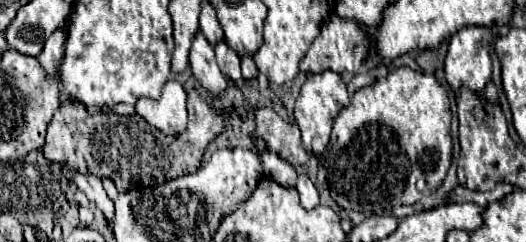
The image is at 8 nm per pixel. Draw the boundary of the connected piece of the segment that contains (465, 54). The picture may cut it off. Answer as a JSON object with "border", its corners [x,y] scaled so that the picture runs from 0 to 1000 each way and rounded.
{"border":[[[890,107],[867,132],[856,157],[852,223],[848,223],[848,331],[867,380],[875,355],[890,355],[905,388],[920,388],[920,355],[935,314],[935,240],[932,240],[932,165],[935,124],[928,107]]]}

